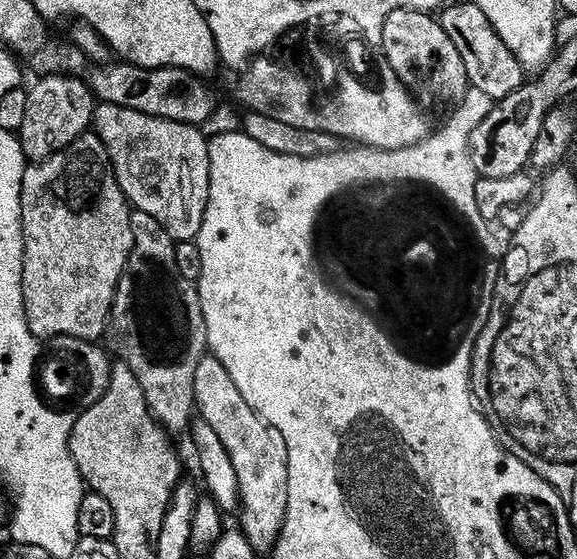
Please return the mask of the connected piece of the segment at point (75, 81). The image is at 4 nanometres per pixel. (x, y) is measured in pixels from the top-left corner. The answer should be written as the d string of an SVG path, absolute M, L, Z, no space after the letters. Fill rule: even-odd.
M49 75L40 78L39 84L31 91L27 99L27 108L23 111L23 131L21 142L28 160L42 161L63 151L73 141L88 134L95 118L96 96L82 78L70 75Z

